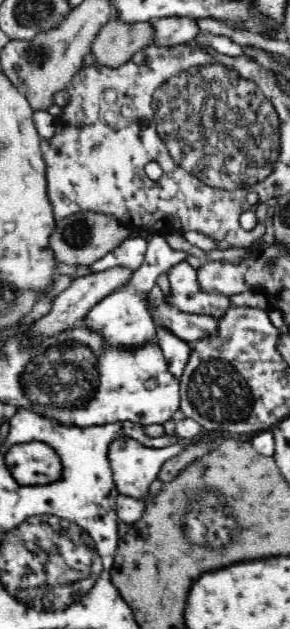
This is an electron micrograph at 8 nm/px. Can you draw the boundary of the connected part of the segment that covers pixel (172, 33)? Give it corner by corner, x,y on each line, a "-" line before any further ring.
167,17
152,21
152,43
159,47
190,43
201,33
196,20
190,17

